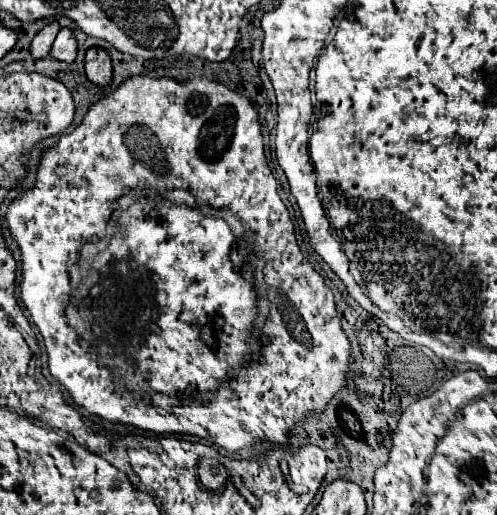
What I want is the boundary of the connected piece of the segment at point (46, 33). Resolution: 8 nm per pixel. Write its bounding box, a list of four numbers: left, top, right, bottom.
[30,22,60,60]

